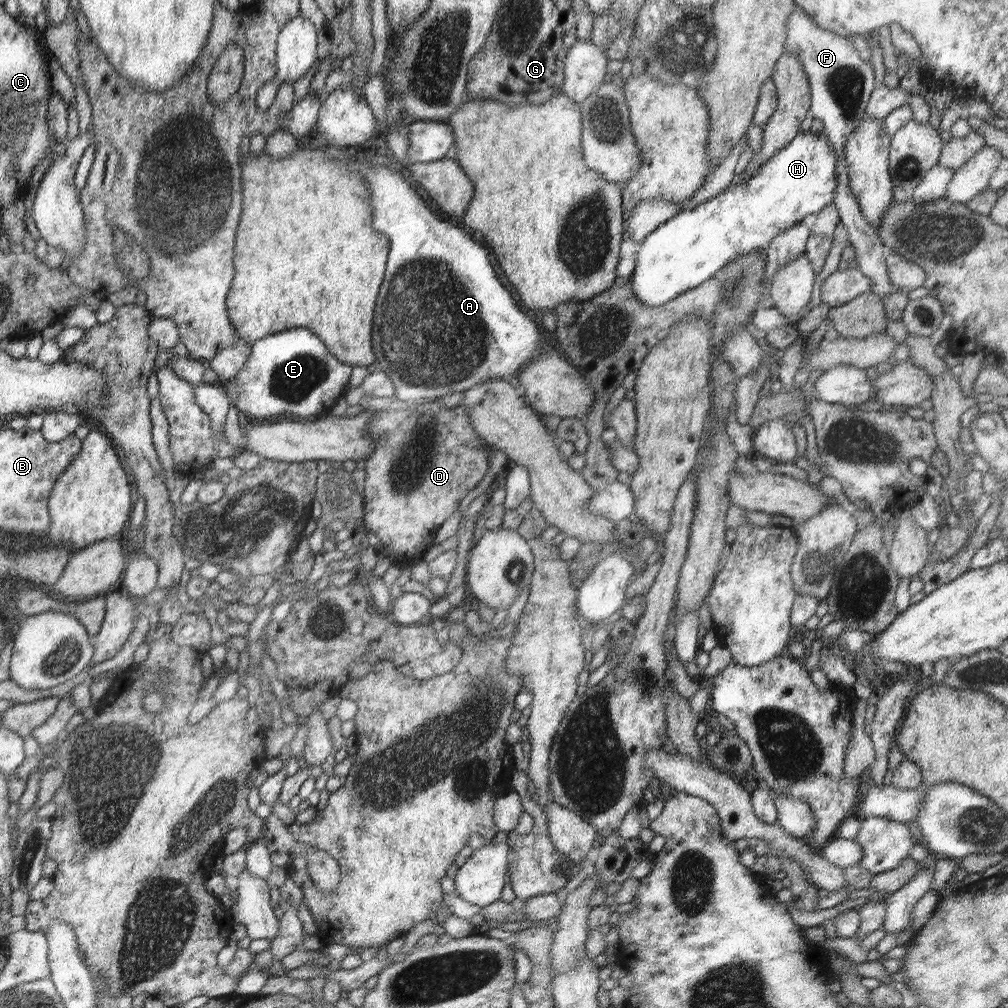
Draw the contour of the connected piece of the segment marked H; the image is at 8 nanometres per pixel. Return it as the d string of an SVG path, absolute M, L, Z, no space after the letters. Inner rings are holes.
M800 131L780 152L774 154L752 178L736 181L730 188L704 201L692 210L680 211L674 218L655 228L638 250L630 287L635 297L646 306L662 306L684 292L697 288L717 276L737 256L766 249L769 240L780 231L802 221L808 214L819 213L831 205L837 187L837 164L832 146L824 131Z

